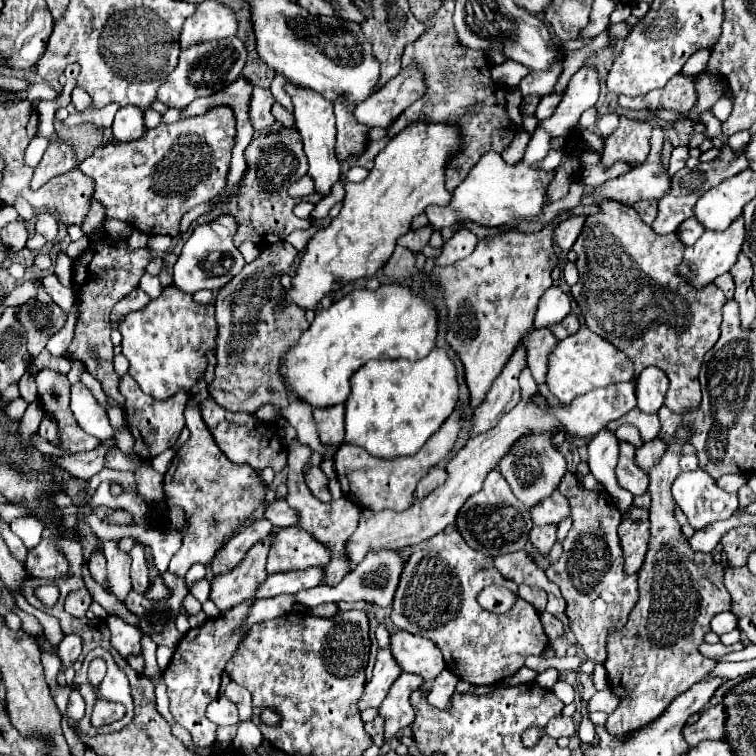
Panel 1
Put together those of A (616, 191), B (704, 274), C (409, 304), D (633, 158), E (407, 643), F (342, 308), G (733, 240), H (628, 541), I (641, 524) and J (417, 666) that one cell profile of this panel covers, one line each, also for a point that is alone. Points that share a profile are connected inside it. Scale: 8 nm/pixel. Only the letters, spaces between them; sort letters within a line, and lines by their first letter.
A
B G
C F
D
E J
H I

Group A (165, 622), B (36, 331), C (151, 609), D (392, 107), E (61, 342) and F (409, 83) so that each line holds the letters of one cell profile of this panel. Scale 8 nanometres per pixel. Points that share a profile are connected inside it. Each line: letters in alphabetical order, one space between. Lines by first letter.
A C
B
D F
E

